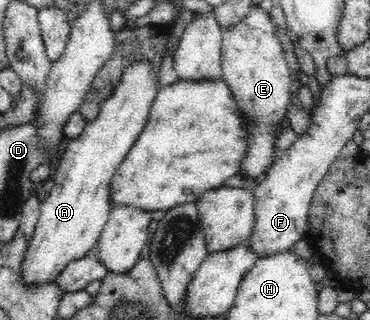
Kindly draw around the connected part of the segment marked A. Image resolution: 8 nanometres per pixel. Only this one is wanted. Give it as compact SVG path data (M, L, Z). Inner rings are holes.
M140 58L123 67L119 82L113 87L113 92L108 99L100 105L98 115L84 126L76 139L66 140L61 147L60 166L54 173L53 188L47 194L45 201L41 203L40 217L36 223L30 247L24 255L22 274L28 284L43 284L55 281L71 259L78 259L94 250L98 238L104 229L109 213L113 208L112 196L110 196L110 183L126 159L132 145L138 141L140 133L144 131L150 117L152 103L156 100L160 85L158 70L152 66L150 60Z

